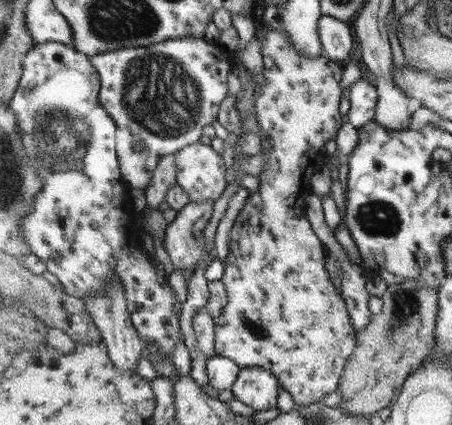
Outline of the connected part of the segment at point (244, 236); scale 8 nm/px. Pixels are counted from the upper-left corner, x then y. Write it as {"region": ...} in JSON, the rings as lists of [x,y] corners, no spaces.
{"region":[[[263,24],[266,28],[264,35],[264,41],[262,41],[261,53],[263,54],[264,69],[262,69],[262,80],[258,81],[258,77],[250,72],[252,77],[252,83],[256,87],[256,100],[254,100],[254,107],[256,107],[256,119],[258,119],[258,129],[260,129],[260,137],[262,137],[262,147],[260,148],[261,155],[266,159],[264,170],[257,176],[260,179],[260,188],[255,193],[251,193],[246,201],[245,207],[238,213],[234,226],[230,231],[230,242],[227,251],[227,258],[224,260],[224,275],[222,283],[226,287],[227,291],[227,303],[222,307],[221,314],[215,318],[215,353],[228,359],[232,359],[240,369],[245,367],[258,366],[265,370],[270,370],[274,376],[278,377],[278,381],[282,381],[282,387],[292,396],[295,404],[310,404],[321,401],[336,390],[338,387],[338,381],[341,381],[340,375],[344,375],[342,367],[346,367],[351,359],[350,353],[356,351],[354,347],[357,347],[356,329],[350,323],[348,319],[348,311],[346,311],[346,305],[342,301],[342,297],[338,295],[338,291],[334,289],[332,281],[330,281],[330,275],[326,273],[326,267],[324,267],[324,247],[320,243],[320,239],[314,234],[308,219],[306,219],[306,203],[304,203],[304,197],[309,197],[312,194],[312,187],[310,179],[312,175],[318,173],[325,165],[325,155],[322,153],[322,147],[325,143],[328,143],[330,139],[335,139],[337,131],[342,127],[344,117],[340,117],[338,113],[338,103],[340,103],[340,95],[342,95],[342,89],[340,89],[340,77],[342,77],[342,71],[338,67],[337,61],[328,59],[325,55],[316,56],[304,56],[304,54],[298,54],[298,49],[294,48],[294,44],[290,42],[290,38],[286,32],[282,30],[274,29],[269,24]]]}

